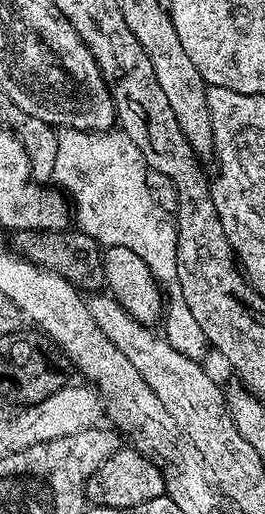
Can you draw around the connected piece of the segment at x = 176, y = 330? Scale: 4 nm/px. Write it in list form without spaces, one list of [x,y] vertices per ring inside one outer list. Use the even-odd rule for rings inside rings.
[[[121,129],[101,132],[62,130],[58,135],[53,181],[72,203],[72,218],[99,246],[128,248],[144,260],[165,298],[164,337],[182,355],[200,360],[208,343],[185,303],[176,273],[176,224],[148,192],[148,167],[140,148]]]

